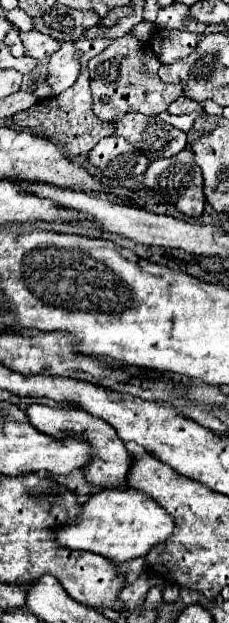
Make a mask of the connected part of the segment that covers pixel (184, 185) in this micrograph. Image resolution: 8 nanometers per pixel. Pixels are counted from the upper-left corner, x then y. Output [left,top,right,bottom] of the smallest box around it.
[144,147,204,217]

